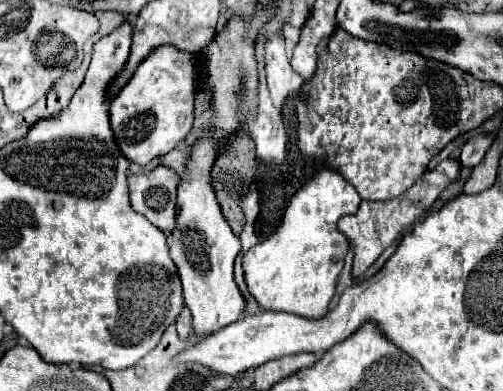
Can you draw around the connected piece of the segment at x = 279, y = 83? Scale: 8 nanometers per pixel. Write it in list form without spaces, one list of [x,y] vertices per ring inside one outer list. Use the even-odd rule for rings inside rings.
[[[271,36],[271,40],[265,46],[265,70],[267,70],[267,84],[271,92],[273,106],[281,112],[285,100],[295,94],[303,84],[303,76],[299,76],[285,56],[285,44],[283,36]]]

